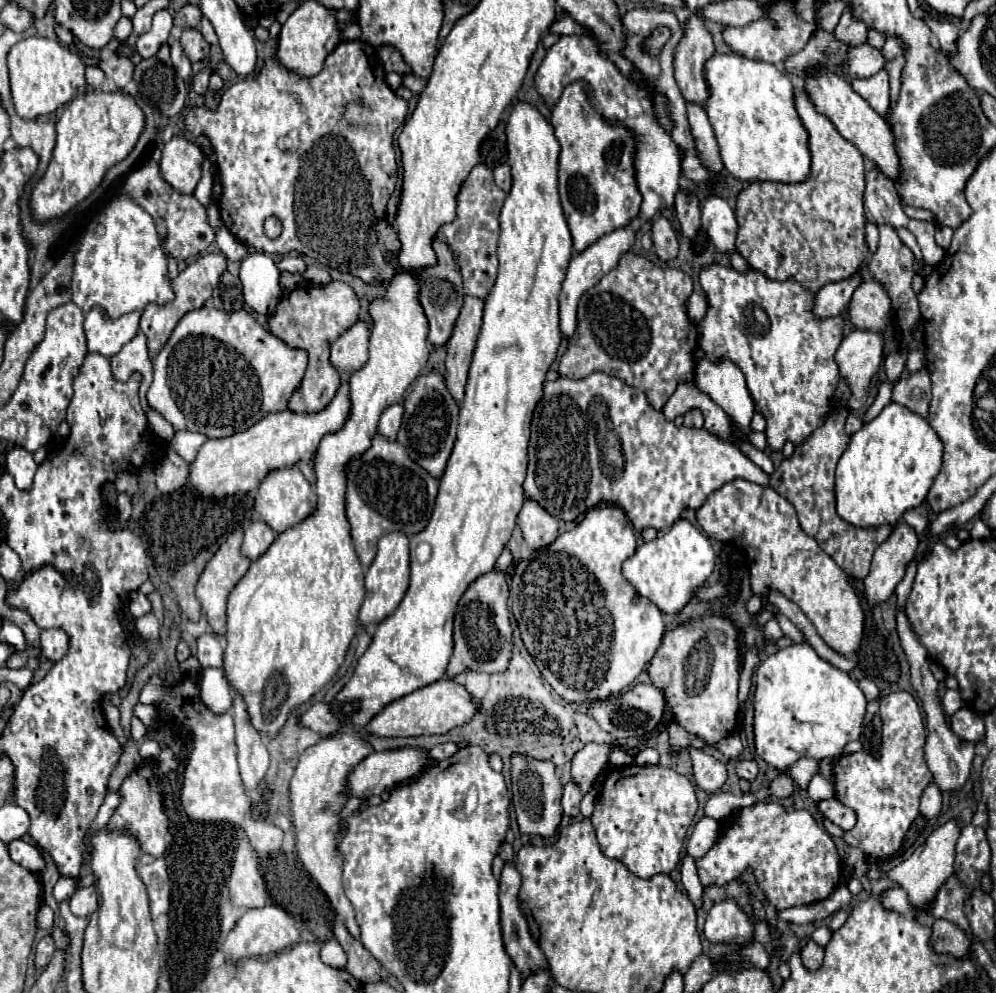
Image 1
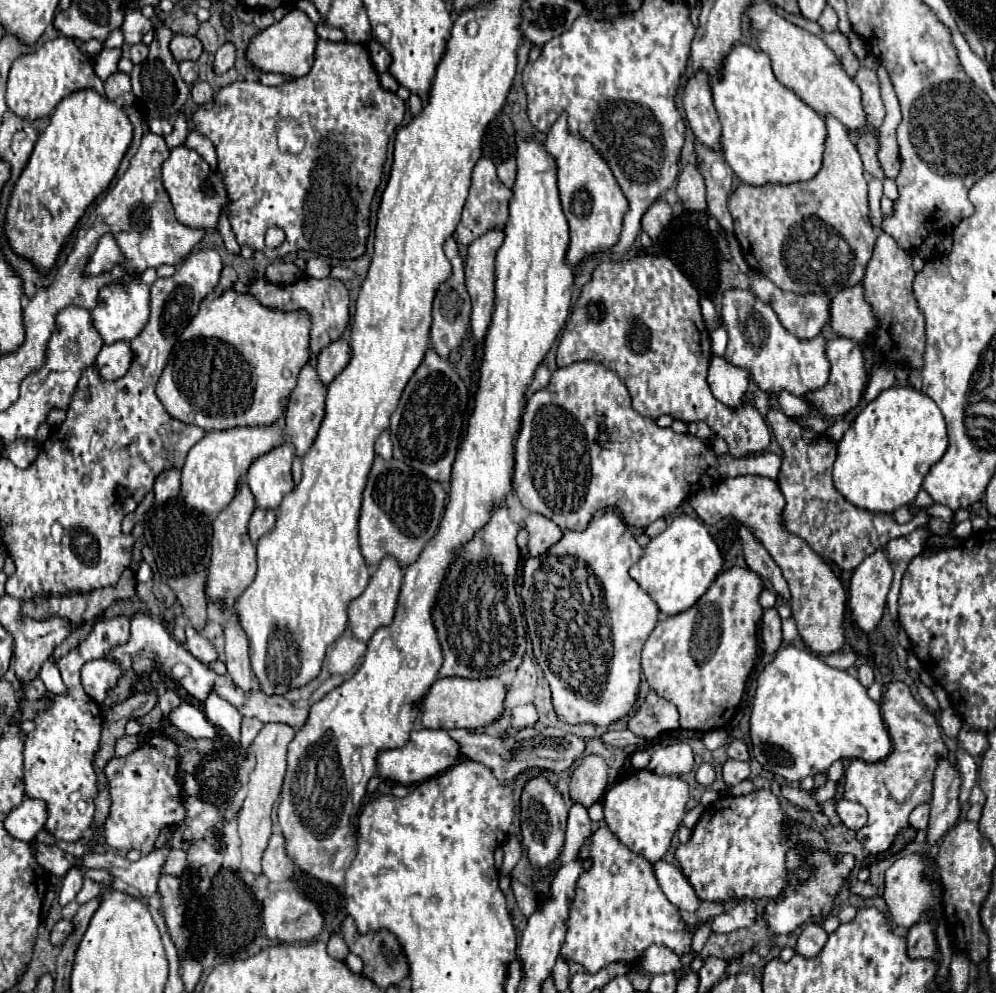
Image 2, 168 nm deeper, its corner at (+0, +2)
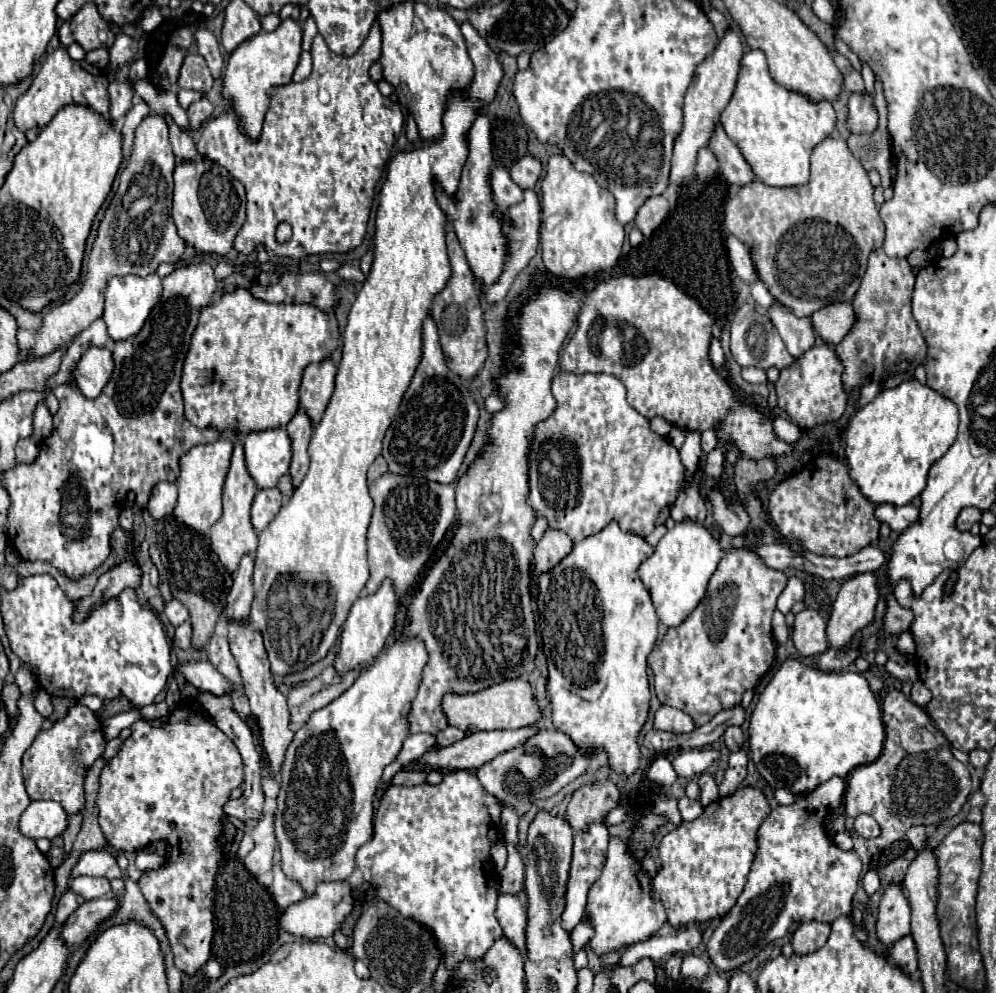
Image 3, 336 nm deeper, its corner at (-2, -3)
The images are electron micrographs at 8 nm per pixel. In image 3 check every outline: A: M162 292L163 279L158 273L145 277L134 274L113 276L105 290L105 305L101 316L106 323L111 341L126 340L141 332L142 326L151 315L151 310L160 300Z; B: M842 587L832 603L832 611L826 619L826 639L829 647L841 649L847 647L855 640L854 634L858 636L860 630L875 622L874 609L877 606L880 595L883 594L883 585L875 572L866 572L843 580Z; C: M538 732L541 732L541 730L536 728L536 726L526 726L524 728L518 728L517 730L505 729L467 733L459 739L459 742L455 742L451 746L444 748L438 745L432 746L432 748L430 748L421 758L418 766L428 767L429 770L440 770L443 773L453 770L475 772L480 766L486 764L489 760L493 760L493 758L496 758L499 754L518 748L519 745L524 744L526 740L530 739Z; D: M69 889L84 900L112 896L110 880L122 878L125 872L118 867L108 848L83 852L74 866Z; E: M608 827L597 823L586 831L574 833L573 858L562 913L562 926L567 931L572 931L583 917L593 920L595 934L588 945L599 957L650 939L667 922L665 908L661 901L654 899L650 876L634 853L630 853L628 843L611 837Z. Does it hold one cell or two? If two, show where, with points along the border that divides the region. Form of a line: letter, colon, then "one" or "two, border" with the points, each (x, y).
A: one
B: one
C: one
D: two, border (73, 877), (84, 874), (102, 876), (109, 880)
E: two, border (611, 837), (606, 849), (605, 862), (601, 873), (587, 893), (585, 916)

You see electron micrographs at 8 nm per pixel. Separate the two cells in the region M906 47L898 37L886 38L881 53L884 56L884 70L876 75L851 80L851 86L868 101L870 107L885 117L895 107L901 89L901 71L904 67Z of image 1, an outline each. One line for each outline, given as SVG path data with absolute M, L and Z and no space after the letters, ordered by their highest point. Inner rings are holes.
M898 37L886 38L881 53L884 56L884 71L889 75L890 106L895 107L901 89L901 71L904 67L906 47Z
M884 70L878 71L876 75L866 78L857 78L851 80L851 86L860 96L868 101L870 107L885 117L890 110L890 95L889 95L889 75Z

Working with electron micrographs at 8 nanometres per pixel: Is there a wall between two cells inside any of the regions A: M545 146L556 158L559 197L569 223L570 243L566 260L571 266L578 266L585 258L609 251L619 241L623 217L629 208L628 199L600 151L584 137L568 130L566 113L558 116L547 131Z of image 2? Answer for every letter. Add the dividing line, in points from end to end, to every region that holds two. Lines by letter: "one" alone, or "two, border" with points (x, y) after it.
A: one

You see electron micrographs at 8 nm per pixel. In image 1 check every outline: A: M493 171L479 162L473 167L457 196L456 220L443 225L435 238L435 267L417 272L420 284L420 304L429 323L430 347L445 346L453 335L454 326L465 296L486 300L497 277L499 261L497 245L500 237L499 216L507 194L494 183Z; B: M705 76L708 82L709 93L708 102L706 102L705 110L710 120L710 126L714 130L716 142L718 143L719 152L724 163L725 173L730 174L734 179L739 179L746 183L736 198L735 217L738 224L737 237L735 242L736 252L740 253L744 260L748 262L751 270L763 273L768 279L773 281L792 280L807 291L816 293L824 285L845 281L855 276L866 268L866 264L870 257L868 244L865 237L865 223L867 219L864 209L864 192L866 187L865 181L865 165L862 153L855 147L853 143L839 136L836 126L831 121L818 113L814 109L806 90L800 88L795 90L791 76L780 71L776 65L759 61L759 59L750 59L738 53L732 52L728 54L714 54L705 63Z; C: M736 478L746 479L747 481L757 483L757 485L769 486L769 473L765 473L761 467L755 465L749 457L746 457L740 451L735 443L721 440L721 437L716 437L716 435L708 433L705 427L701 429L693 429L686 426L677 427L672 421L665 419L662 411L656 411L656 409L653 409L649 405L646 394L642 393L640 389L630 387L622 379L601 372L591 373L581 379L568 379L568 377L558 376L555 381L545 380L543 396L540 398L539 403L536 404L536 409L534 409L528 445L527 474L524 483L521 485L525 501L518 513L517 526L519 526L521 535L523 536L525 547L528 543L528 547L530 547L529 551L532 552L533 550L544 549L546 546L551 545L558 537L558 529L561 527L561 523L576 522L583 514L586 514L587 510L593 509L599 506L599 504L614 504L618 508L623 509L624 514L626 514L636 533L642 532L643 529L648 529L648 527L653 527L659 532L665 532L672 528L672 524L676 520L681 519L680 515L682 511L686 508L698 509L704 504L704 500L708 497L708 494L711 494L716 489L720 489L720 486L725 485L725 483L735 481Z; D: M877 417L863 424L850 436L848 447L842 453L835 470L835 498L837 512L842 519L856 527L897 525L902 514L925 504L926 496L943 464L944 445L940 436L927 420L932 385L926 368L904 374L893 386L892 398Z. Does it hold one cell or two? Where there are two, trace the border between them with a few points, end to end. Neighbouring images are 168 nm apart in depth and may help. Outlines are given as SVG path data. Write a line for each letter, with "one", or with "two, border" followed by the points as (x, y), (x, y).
A: two, border (439, 236), (455, 256), (456, 265), (462, 277), (462, 288), (465, 295)
B: two, border (796, 91), (794, 106), (808, 136), (809, 175), (795, 183), (755, 180), (746, 184)
C: two, border (525, 499), (533, 500), (545, 508), (560, 523)
D: two, border (891, 401), (904, 404), (926, 418)

